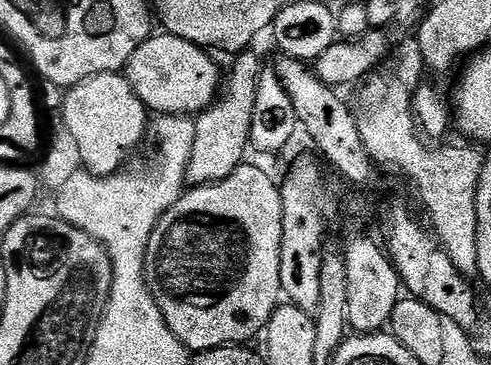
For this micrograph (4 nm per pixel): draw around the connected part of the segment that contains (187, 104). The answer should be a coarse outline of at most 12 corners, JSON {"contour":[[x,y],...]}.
{"contour":[[151,36],[123,73],[150,111],[196,116],[223,70],[206,47]]}

